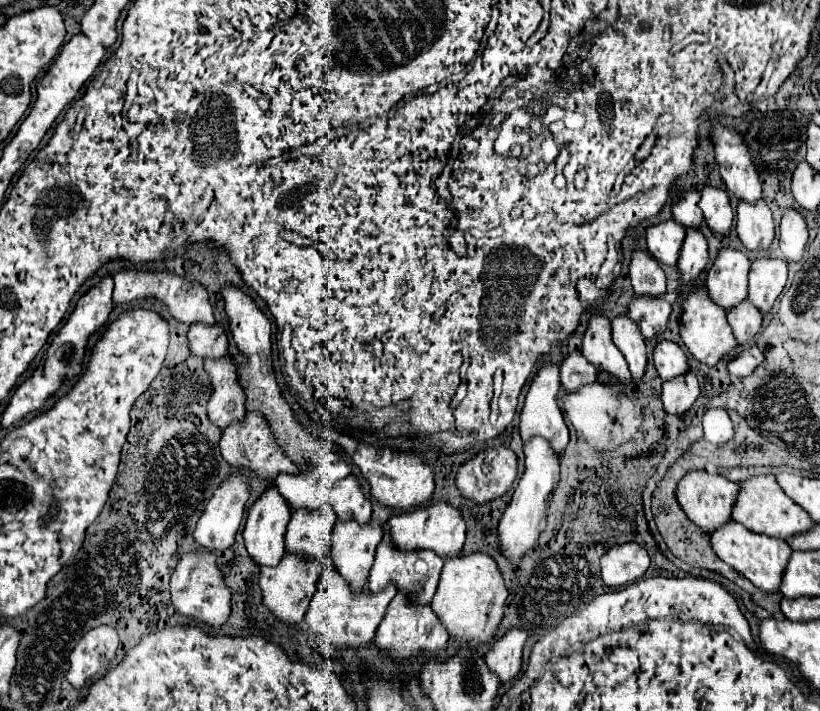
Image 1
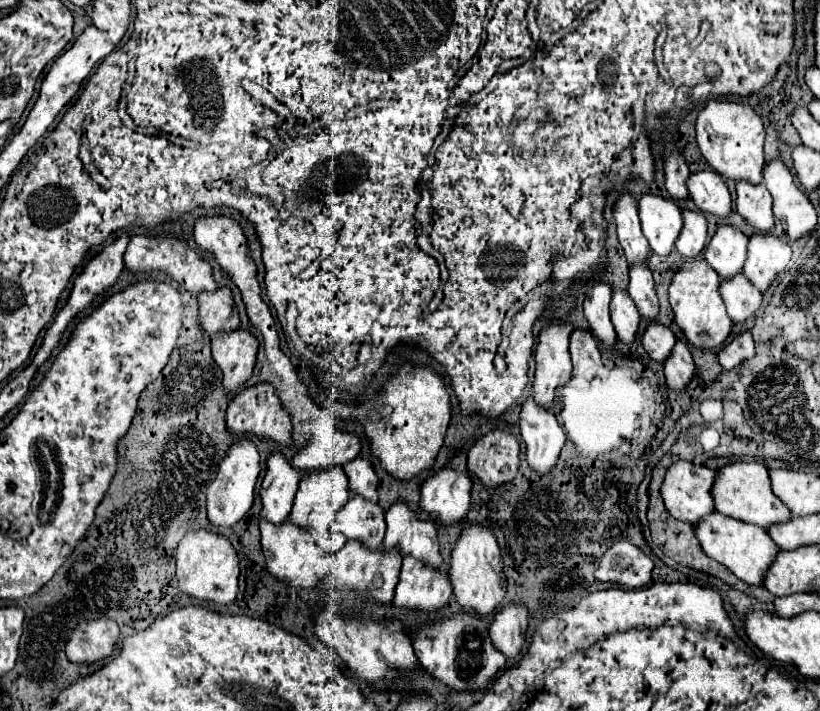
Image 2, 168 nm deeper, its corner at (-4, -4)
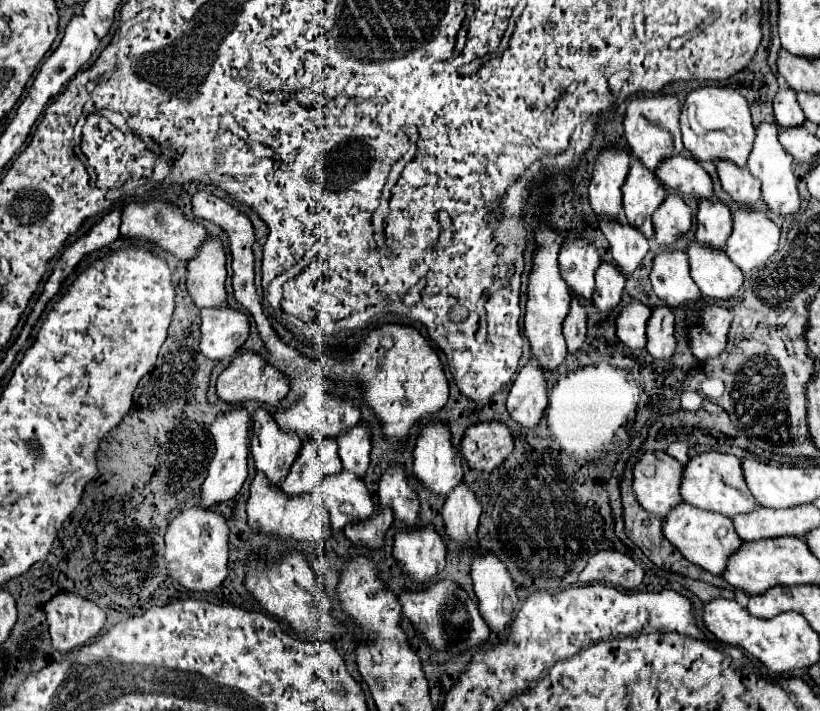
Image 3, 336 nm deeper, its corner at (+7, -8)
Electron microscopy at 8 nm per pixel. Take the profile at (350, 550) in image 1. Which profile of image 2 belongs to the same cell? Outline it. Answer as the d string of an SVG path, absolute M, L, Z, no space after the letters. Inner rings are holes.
M351 496L347 504L335 514L331 530L345 534L349 540L363 540L375 548L375 544L383 544L385 512L377 502Z

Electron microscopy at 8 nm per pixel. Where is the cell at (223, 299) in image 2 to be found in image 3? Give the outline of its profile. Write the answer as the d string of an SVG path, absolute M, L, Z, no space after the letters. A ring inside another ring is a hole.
M208 238L196 260L188 264L186 286L198 310L226 306L226 256L218 238Z

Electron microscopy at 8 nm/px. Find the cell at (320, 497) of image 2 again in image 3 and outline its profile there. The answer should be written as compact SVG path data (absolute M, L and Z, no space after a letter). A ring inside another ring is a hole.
M318 436L302 444L300 454L290 468L290 474L280 484L280 488L288 496L312 494L324 476L334 476L340 470L342 464L338 458L336 440Z

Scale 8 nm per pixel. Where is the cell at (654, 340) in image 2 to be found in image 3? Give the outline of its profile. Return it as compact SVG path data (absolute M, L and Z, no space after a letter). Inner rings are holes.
M632 302L622 308L622 312L616 320L616 334L628 348L636 348L636 350L646 348L648 314L652 314L650 308L640 302Z

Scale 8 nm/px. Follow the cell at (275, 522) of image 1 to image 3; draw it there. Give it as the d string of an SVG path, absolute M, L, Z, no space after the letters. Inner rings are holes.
M260 408L254 412L254 436L250 446L256 470L266 474L270 486L280 486L290 472L292 460L300 454L302 440L296 434L282 432L276 420Z

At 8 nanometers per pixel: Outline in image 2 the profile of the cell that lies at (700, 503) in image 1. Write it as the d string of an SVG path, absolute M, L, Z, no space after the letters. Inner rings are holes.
M677 460L673 462L661 484L661 496L669 514L677 520L695 524L703 512L713 512L711 484L715 480L713 470L705 464Z

